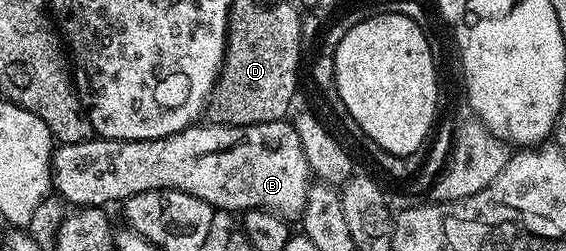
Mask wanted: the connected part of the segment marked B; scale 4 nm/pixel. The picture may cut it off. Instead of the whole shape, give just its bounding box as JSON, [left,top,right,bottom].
[53,120,311,220]

